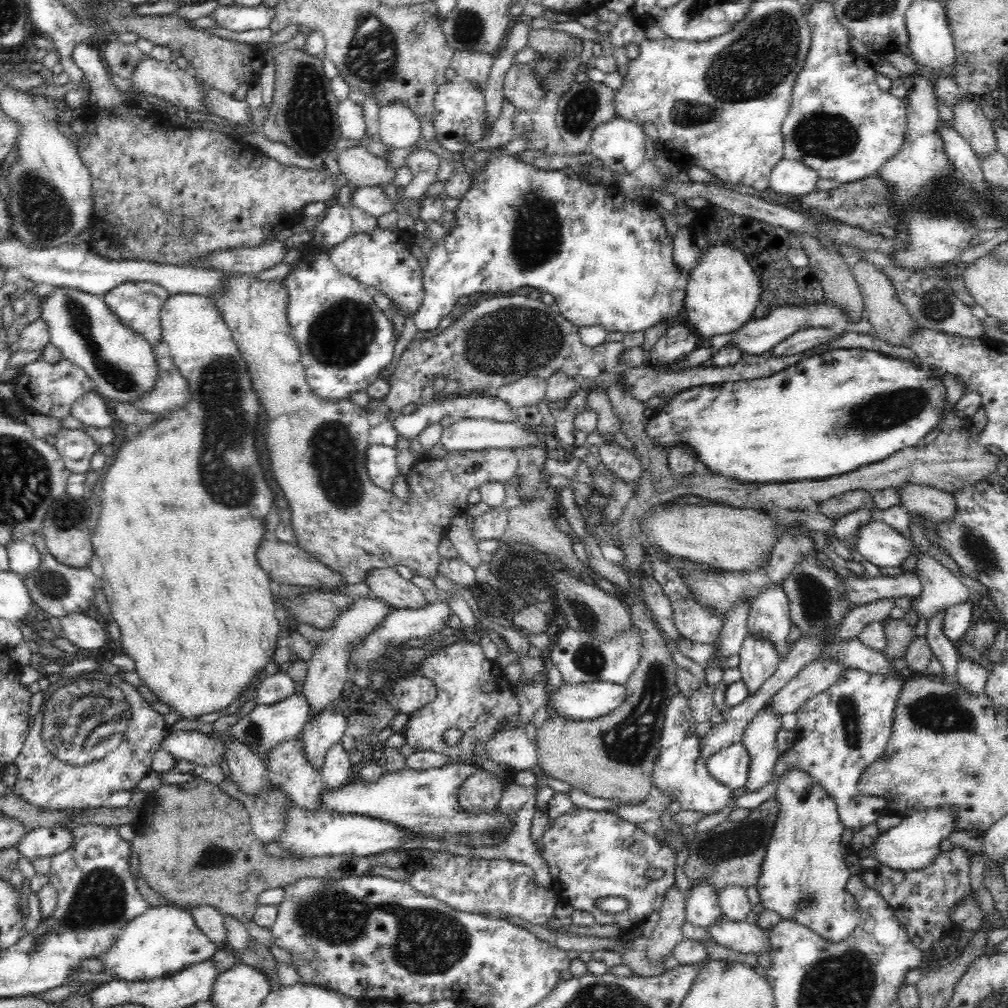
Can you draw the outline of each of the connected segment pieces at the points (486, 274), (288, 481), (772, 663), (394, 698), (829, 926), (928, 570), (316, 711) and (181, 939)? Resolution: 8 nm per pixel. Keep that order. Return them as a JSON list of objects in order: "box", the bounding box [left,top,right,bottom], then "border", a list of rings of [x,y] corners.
[{"box":[413,156,689,335],"border":[[[498,156],[492,158],[486,166],[486,170],[476,178],[476,182],[469,188],[468,193],[458,202],[458,210],[455,211],[455,218],[458,218],[458,228],[446,235],[444,242],[439,245],[430,246],[425,252],[426,268],[423,271],[423,287],[425,290],[423,303],[418,312],[413,316],[414,326],[418,331],[436,330],[437,326],[450,316],[454,306],[462,298],[476,293],[506,295],[510,290],[530,286],[536,290],[549,292],[554,299],[558,312],[564,318],[578,328],[583,326],[601,325],[606,333],[619,332],[622,335],[644,334],[660,323],[671,323],[671,320],[678,320],[685,310],[685,288],[688,286],[689,272],[680,270],[673,259],[674,236],[668,235],[664,219],[654,209],[654,202],[651,205],[639,204],[634,200],[626,200],[616,186],[592,186],[592,183],[572,180],[564,171],[552,171],[537,169],[535,166],[527,165],[520,161],[518,156]]]},{"box":[214,273,519,584],"border":[[[244,273],[232,274],[226,282],[226,294],[218,296],[214,304],[223,315],[227,326],[232,332],[232,337],[238,345],[240,355],[246,361],[248,372],[251,375],[251,381],[254,385],[255,392],[259,395],[259,403],[264,405],[264,447],[268,449],[267,455],[270,460],[269,468],[272,472],[273,478],[278,483],[278,486],[284,493],[284,498],[288,502],[288,510],[290,511],[291,528],[295,535],[294,545],[303,548],[303,550],[318,560],[321,564],[330,568],[337,576],[342,576],[344,584],[358,584],[367,579],[368,574],[372,570],[384,569],[387,567],[396,568],[402,566],[412,572],[413,576],[421,576],[428,579],[434,579],[439,574],[439,567],[441,564],[441,557],[438,553],[438,544],[442,540],[442,534],[446,534],[446,528],[450,528],[451,520],[456,515],[464,515],[467,508],[467,496],[470,490],[479,488],[482,484],[487,482],[506,482],[513,476],[516,476],[516,471],[519,465],[516,455],[511,449],[487,449],[486,451],[448,451],[446,457],[443,459],[433,460],[426,458],[425,460],[418,460],[411,468],[410,474],[406,475],[406,482],[408,490],[410,490],[410,506],[402,504],[398,498],[392,493],[384,491],[379,486],[375,485],[370,479],[366,468],[367,450],[370,446],[369,430],[371,428],[368,421],[368,413],[364,407],[355,405],[350,400],[332,400],[321,399],[309,387],[306,371],[301,361],[301,352],[299,346],[294,338],[291,336],[288,319],[286,316],[287,310],[287,289],[282,284],[272,282],[258,282],[258,280],[248,280]]]},{"box":[740,634,779,697],"border":[[[748,634],[740,652],[741,682],[746,685],[748,697],[760,691],[766,680],[770,680],[778,670],[779,655],[775,645],[768,638]]]},{"box":[386,677,437,714],"border":[[[409,677],[392,682],[390,692],[386,696],[386,705],[394,714],[410,714],[418,708],[425,707],[437,696],[434,683],[428,678]]]},{"box":[755,769,861,942],"border":[[[789,769],[775,781],[778,789],[774,798],[780,805],[780,816],[776,819],[755,884],[760,907],[777,912],[784,920],[807,926],[824,940],[840,942],[854,932],[861,910],[846,890],[852,875],[845,856],[851,845],[842,842],[845,826],[838,808],[824,787],[803,770]]]},{"box":[914,546,972,622],"border":[[[916,546],[914,556],[918,558],[917,578],[922,586],[920,597],[914,603],[918,620],[923,618],[928,622],[934,615],[969,601],[972,591],[950,570],[937,564],[931,556],[921,554]]]},{"box":[296,598,394,723],"border":[[[359,598],[350,606],[350,610],[342,613],[335,621],[334,624],[325,631],[314,628],[301,620],[296,626],[296,630],[312,644],[313,657],[311,662],[308,662],[308,675],[304,682],[303,694],[308,701],[308,716],[306,716],[306,723],[309,723],[312,719],[315,719],[326,707],[330,707],[333,702],[342,693],[342,687],[344,682],[349,679],[349,672],[347,672],[347,663],[349,662],[350,646],[352,642],[368,636],[374,626],[380,624],[382,616],[386,613],[390,613],[394,608],[391,608],[388,604],[385,604],[382,600],[376,598],[376,600],[365,600],[365,598]]]},{"box":[100,905,218,982],"border":[[[166,905],[149,909],[130,920],[120,933],[118,939],[104,952],[103,959],[100,960],[103,965],[103,972],[109,973],[113,979],[128,982],[150,982],[151,980],[168,976],[172,973],[180,972],[193,964],[208,961],[212,955],[218,951],[218,946],[203,932],[200,932],[199,925],[195,923],[191,911],[182,905]]]}]

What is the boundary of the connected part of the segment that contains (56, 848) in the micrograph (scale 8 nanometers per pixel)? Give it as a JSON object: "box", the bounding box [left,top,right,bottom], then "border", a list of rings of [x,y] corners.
{"box":[17,827,72,862],"border":[[[38,827],[28,831],[28,834],[17,844],[22,857],[30,862],[45,856],[56,856],[70,848],[72,835],[64,827]]]}

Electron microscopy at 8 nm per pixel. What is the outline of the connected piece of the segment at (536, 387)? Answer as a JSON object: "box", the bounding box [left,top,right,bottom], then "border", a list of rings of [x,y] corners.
{"box":[496,375,547,409],"border":[[[528,375],[500,387],[496,391],[496,397],[517,409],[530,406],[530,404],[538,404],[545,398],[546,391],[547,379]]]}

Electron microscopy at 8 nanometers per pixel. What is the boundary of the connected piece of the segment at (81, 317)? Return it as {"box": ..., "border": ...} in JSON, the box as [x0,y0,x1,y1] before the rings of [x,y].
{"box":[41,288,159,404],"border":[[[55,288],[41,303],[41,318],[48,325],[51,343],[60,349],[64,359],[87,372],[96,393],[109,403],[135,404],[159,380],[153,346],[140,334],[120,324],[102,298],[103,295],[73,288]]]}

